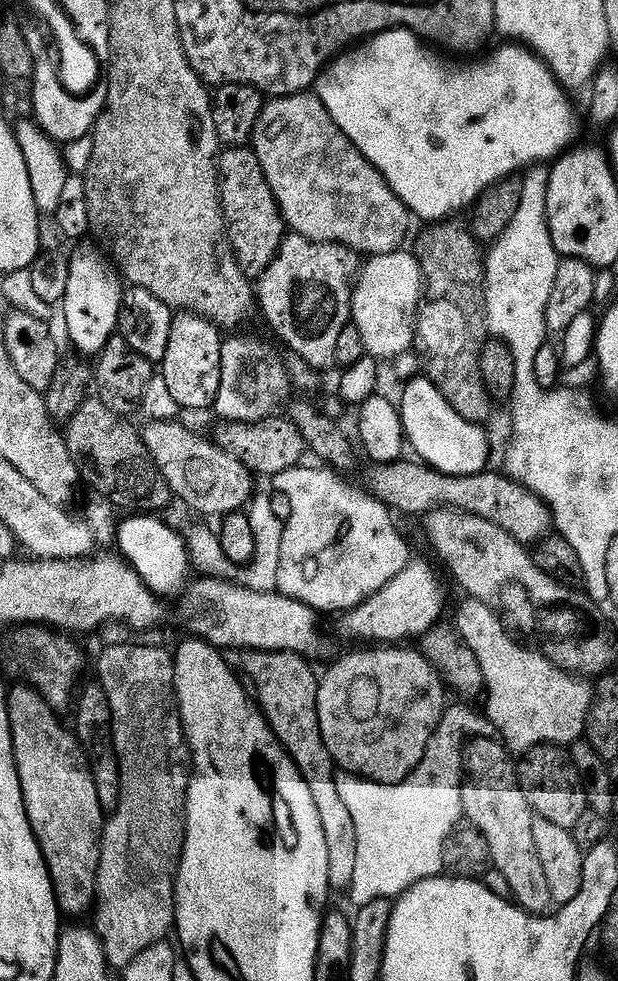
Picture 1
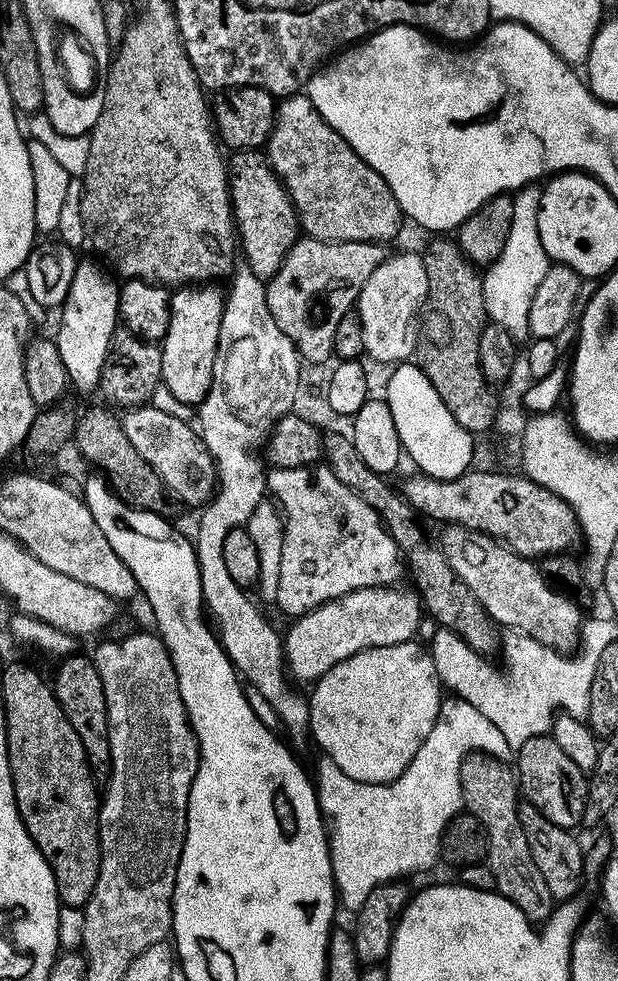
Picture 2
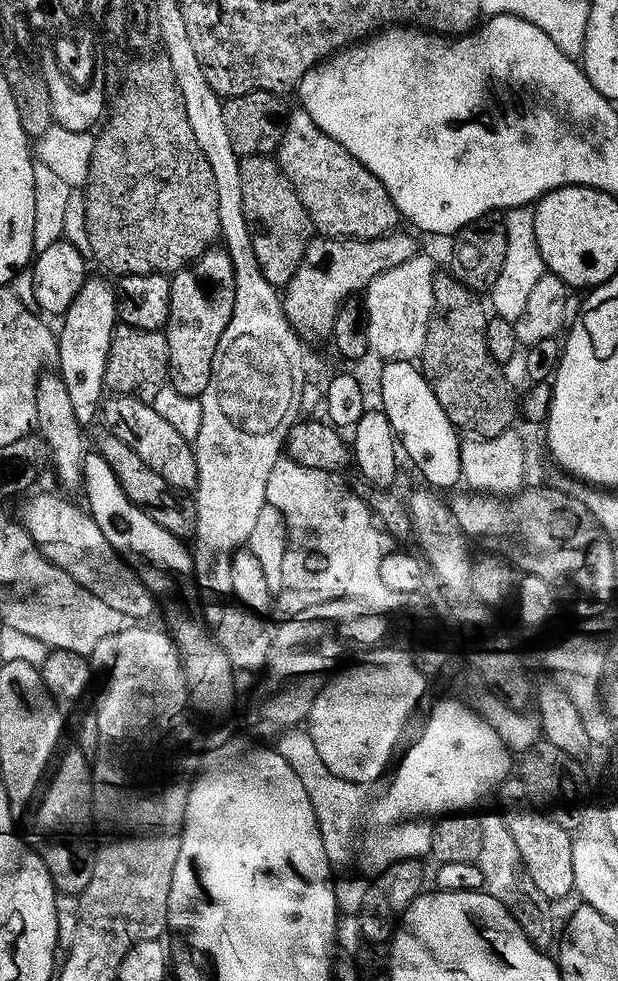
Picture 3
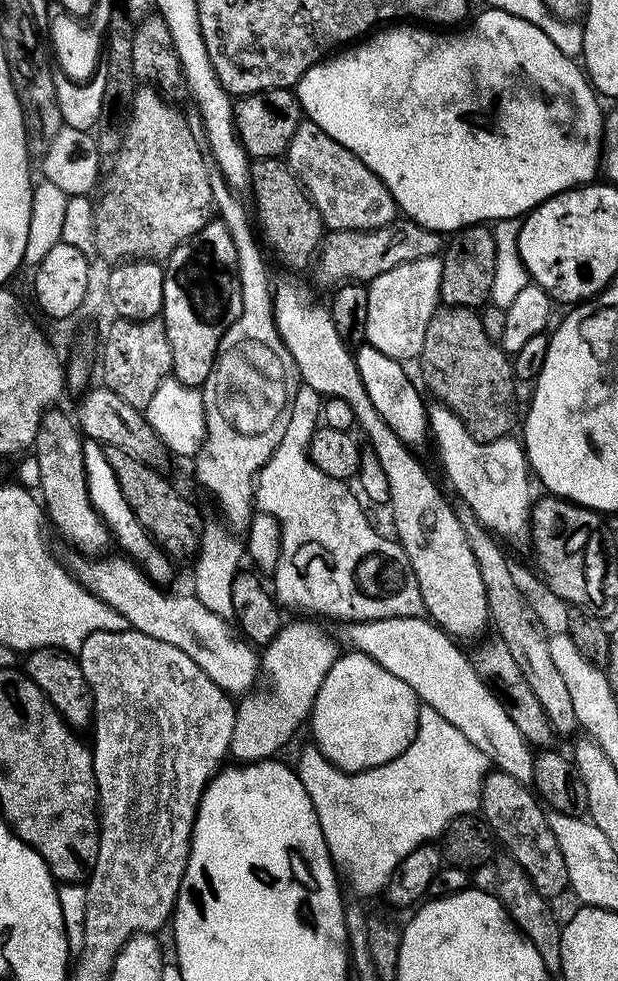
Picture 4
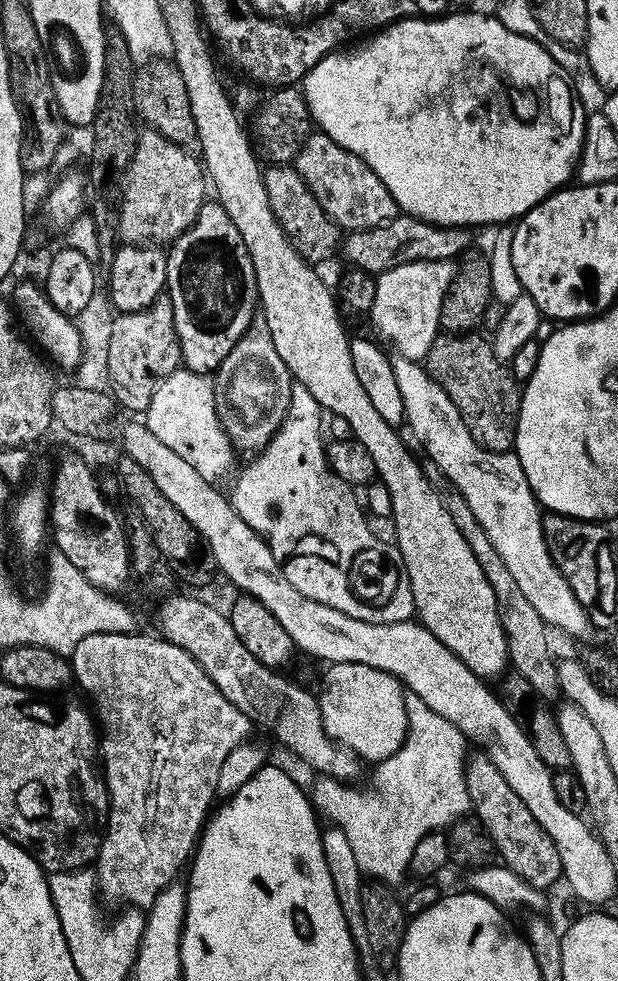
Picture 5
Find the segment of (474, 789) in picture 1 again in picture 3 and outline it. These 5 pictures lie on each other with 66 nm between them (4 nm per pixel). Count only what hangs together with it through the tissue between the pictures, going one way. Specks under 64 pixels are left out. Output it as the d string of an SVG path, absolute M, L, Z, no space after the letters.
M484 814L480 816L480 821L482 822L482 854L478 863L484 875L486 891L504 903L506 910L518 922L520 929L528 935L528 941L535 948L551 949L558 940L556 916L552 913L553 901L548 900L546 894L542 894L542 890L538 890L534 878L530 876L530 870L526 870L526 862L522 860L522 853L514 842L514 834L510 834L507 819L503 815Z

